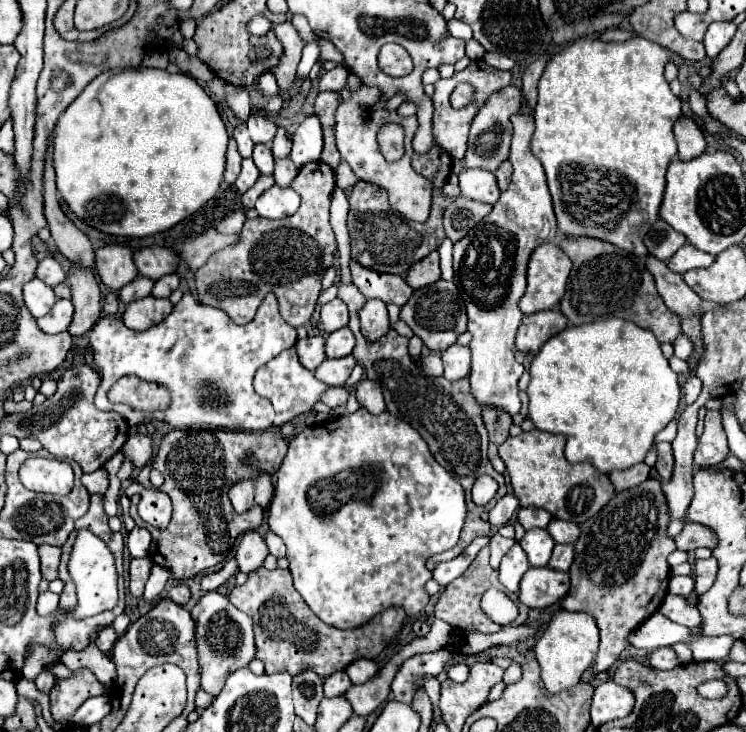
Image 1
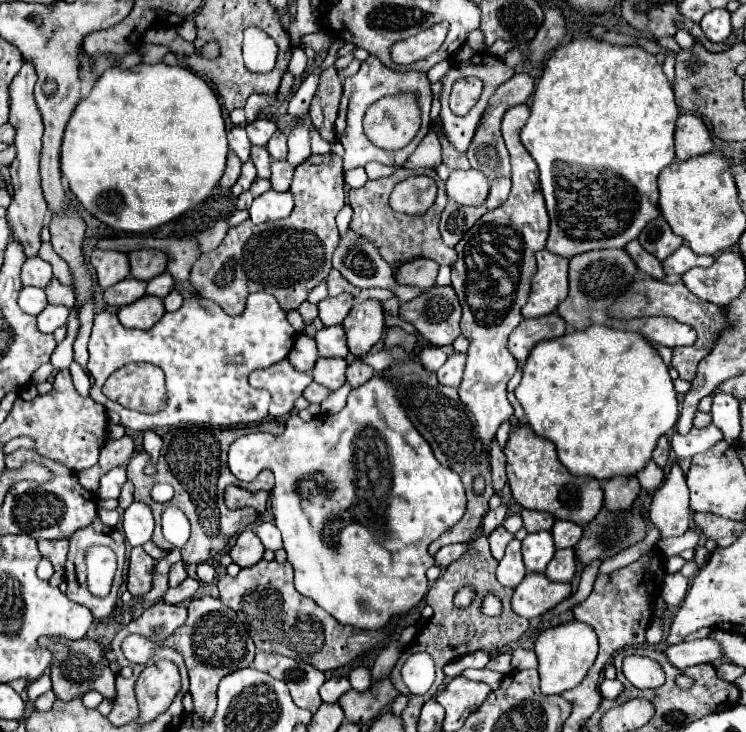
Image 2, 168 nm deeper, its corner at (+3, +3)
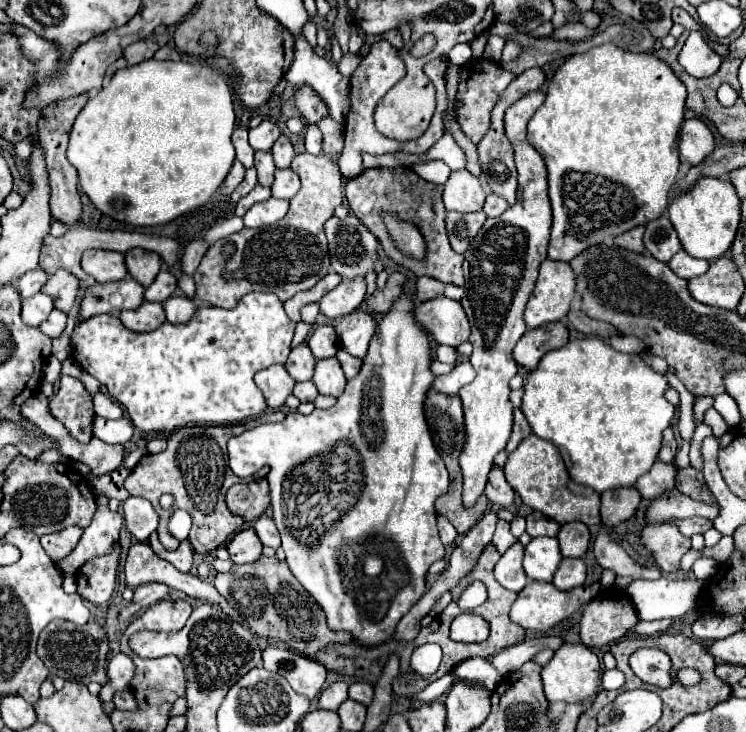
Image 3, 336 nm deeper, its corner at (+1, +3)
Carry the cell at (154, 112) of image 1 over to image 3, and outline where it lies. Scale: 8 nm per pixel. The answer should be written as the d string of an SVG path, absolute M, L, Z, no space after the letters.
M144 61L140 65L132 65L132 67L124 67L118 69L112 75L112 81L94 97L90 99L84 109L80 111L80 115L76 117L76 123L72 127L70 133L70 147L68 147L68 161L76 167L78 171L78 181L82 191L90 197L90 201L96 205L96 209L100 209L104 215L120 221L120 223L130 223L134 227L150 227L150 225L164 225L170 223L172 219L176 219L178 215L204 205L210 195L222 185L224 177L228 175L232 161L234 161L234 145L230 141L230 135L234 131L234 107L232 107L232 93L228 87L226 77L206 65L206 63L198 63L198 61Z

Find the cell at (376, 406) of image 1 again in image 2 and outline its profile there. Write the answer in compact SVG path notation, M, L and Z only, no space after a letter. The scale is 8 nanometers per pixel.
M354 359L350 361L348 369L346 369L346 381L350 383L350 387L360 387L362 383L366 383L370 377L374 375L372 367L362 363L360 359Z

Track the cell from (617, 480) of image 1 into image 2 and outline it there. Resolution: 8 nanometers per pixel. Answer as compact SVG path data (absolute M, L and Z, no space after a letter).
M614 477L604 483L604 507L608 511L624 511L632 507L640 493L636 477Z

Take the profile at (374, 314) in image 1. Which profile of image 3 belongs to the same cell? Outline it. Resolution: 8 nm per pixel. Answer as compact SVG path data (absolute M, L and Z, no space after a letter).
M356 309L342 317L336 325L336 333L340 339L340 345L344 347L346 341L346 351L354 357L364 359L368 353L368 345L376 333L376 319L370 311L366 309Z

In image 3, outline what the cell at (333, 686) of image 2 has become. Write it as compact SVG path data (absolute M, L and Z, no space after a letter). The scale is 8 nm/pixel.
M338 681L338 683L332 683L330 687L326 687L326 689L322 691L320 701L318 701L318 707L320 707L320 709L336 711L346 699L348 699L348 683Z

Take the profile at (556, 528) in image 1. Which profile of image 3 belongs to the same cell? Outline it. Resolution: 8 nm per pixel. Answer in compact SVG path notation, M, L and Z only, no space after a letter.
M572 521L562 525L558 533L558 541L560 541L560 551L564 557L582 557L590 543L590 531L584 523Z

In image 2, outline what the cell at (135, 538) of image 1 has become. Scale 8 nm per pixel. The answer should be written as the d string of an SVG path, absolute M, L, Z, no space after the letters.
M134 501L122 517L122 529L126 535L126 541L136 547L136 545L144 545L146 541L152 539L152 531L154 531L154 517L152 517L152 509L148 503L142 501Z

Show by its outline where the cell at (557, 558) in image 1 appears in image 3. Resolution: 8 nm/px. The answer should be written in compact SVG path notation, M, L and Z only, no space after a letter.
M564 557L554 573L554 579L552 579L552 583L562 591L574 589L574 587L582 585L584 581L586 581L586 565L580 557L578 559Z

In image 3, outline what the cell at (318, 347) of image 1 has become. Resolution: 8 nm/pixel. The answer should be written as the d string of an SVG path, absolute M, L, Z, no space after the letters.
M302 343L292 349L284 367L296 381L308 381L308 379L312 379L314 365L316 365L316 359L314 359L310 347L306 343Z

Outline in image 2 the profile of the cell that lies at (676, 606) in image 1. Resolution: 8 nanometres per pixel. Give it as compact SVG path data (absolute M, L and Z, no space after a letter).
M678 571L678 573L666 573L664 579L662 579L662 597L666 601L666 605L670 607L678 607L688 591L688 579Z

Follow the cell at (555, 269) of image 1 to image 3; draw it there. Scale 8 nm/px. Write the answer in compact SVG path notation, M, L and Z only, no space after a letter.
M544 259L524 319L530 329L544 323L562 321L570 309L576 287L576 275L570 263Z

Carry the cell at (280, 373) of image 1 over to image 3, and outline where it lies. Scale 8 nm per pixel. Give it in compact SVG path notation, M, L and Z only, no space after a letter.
M272 365L268 369L258 371L254 381L262 389L268 407L274 411L284 407L286 399L292 395L292 389L296 385L296 381L288 375L284 365Z

